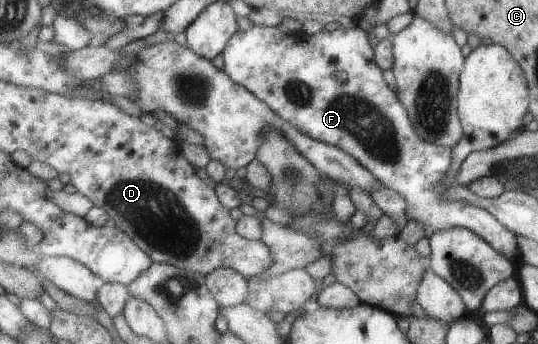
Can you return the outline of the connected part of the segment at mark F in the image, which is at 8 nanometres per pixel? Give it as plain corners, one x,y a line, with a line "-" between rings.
252,24
249,30
237,30
228,38
222,50
222,62
226,76
234,84
254,94
256,99
266,104
278,118
286,120
286,123
298,132
342,150
366,168
380,182
381,187
397,192
404,200
406,219
414,220
420,228
424,228
426,237
446,228
466,228
508,260
514,260
518,256
515,236
495,220
494,216
468,202
444,198
446,190
450,188
440,183
450,165
452,148
425,142
414,132
402,104
396,94
388,88
388,84
382,78
382,71
374,62
367,32
360,27
355,25
354,28
345,29
337,26
331,32
322,31
308,38
301,33
288,36
276,27

